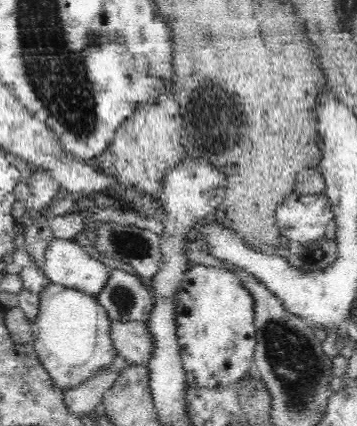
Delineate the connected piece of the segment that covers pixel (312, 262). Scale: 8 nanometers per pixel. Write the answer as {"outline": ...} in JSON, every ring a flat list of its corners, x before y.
{"outline":[[335,237,322,238,303,247,299,254,292,254,288,262,296,268,315,271,328,268,337,259,337,242]]}

